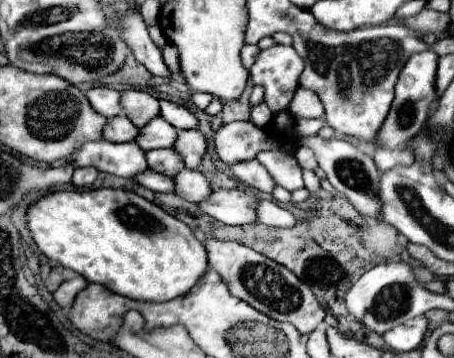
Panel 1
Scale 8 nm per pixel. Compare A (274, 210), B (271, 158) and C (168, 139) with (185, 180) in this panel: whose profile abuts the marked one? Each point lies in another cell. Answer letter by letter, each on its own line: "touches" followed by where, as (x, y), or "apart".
A: apart
B: apart
C: apart

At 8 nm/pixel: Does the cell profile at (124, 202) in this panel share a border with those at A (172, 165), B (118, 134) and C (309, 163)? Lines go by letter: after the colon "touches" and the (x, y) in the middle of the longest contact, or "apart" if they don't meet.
A: apart
B: apart
C: apart

